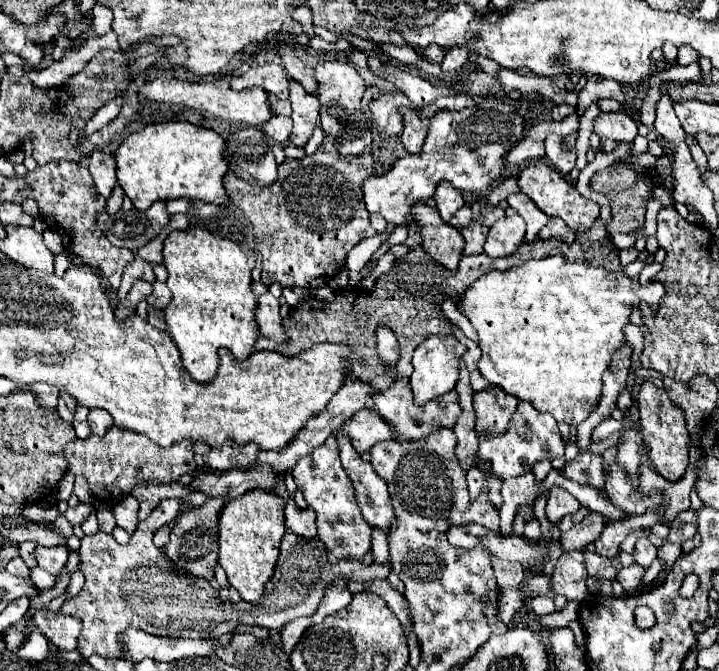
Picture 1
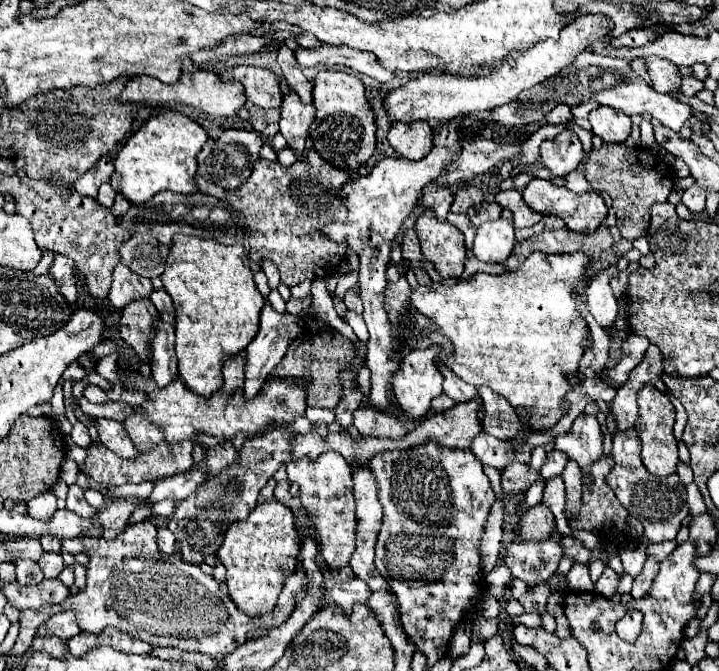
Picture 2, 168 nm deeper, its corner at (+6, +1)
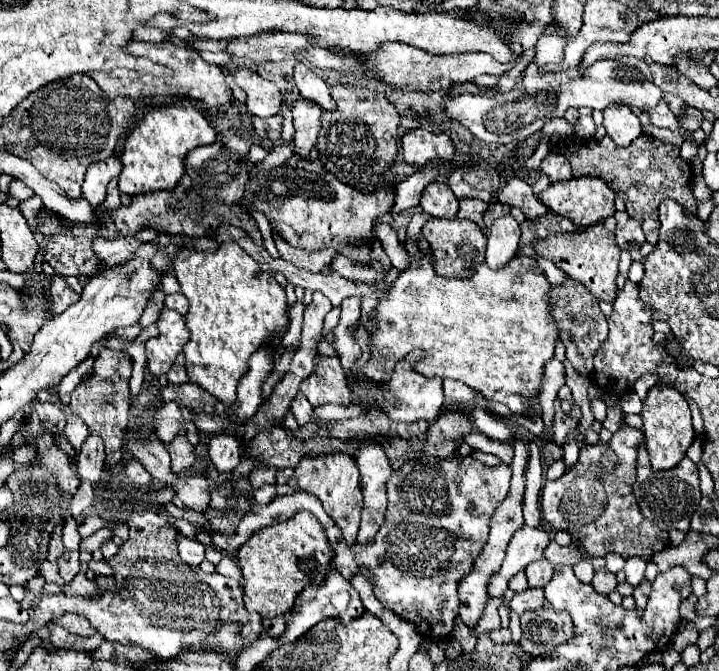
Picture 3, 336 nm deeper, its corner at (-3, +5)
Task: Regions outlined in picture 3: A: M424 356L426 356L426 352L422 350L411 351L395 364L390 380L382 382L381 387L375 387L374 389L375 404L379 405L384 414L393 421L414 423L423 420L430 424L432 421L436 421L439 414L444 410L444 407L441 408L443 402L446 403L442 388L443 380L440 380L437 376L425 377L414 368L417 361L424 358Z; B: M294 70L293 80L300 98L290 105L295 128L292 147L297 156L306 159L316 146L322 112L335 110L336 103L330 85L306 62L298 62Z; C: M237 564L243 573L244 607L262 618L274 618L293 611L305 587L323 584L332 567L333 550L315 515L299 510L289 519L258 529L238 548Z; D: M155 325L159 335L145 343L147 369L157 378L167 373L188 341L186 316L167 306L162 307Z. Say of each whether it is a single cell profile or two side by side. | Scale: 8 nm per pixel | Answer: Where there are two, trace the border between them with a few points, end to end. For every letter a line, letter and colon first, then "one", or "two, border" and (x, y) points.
A: one
B: two, border (300, 98), (316, 102), (324, 111)
C: one
D: one

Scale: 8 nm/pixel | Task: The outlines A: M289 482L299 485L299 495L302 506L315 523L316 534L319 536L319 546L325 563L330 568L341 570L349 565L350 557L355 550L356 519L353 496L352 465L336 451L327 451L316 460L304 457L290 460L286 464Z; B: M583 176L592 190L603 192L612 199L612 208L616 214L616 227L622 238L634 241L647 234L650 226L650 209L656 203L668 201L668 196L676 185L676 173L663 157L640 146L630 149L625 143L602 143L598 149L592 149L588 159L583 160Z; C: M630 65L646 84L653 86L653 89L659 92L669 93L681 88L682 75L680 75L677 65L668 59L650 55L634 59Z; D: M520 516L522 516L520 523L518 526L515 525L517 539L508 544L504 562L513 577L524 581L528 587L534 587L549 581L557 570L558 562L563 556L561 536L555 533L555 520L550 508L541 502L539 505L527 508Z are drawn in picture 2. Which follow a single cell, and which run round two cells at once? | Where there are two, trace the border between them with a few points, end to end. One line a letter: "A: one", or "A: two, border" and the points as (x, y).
A: one
B: one
C: two, border (645, 58), (646, 70), (653, 85)
D: two, border (554, 533), (539, 541), (519, 541), (516, 539)

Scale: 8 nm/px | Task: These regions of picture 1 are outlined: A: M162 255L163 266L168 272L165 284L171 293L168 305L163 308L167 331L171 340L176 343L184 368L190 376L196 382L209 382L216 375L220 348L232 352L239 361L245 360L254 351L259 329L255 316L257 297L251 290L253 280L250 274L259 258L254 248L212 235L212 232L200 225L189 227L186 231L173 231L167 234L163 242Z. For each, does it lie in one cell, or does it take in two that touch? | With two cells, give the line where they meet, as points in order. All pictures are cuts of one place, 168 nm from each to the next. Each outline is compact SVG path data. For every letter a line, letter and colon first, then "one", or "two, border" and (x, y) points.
A: one

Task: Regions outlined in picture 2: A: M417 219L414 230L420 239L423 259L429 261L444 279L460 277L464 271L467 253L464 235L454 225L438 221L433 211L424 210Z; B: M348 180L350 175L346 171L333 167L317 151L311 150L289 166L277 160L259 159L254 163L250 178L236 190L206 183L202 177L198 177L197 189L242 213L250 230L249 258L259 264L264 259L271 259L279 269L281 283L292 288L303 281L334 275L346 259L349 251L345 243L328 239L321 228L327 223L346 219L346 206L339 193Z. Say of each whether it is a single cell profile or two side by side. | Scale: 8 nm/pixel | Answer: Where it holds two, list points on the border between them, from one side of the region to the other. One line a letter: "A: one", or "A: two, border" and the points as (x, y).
A: one
B: one

